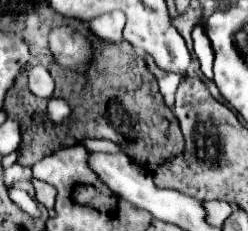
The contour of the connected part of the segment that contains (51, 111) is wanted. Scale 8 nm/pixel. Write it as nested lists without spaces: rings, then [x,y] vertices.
[[[50,99],[47,105],[47,116],[54,123],[60,123],[64,117],[68,117],[70,107],[62,99]]]

